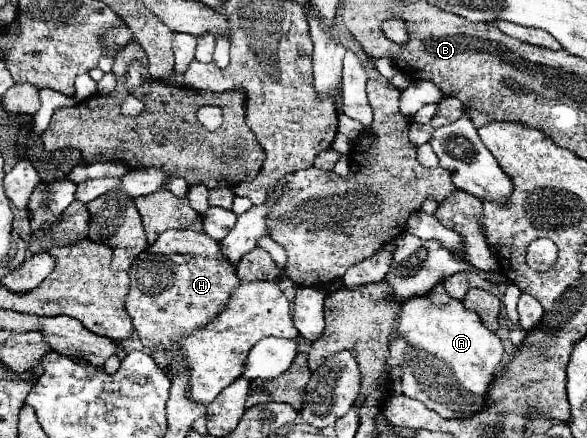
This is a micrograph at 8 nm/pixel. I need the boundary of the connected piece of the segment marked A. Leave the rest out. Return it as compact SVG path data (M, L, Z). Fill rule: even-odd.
M436 285L426 297L402 303L398 333L390 339L388 363L404 369L403 394L422 401L444 419L472 417L486 407L486 395L502 367L502 359L504 347L500 337L490 333L474 311L450 299L442 285Z

